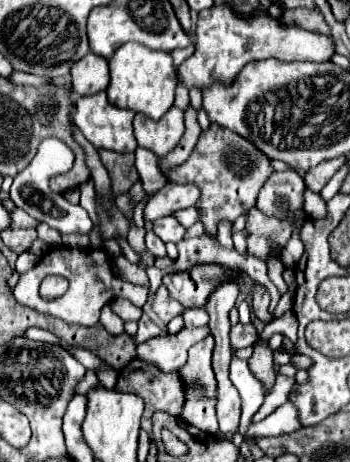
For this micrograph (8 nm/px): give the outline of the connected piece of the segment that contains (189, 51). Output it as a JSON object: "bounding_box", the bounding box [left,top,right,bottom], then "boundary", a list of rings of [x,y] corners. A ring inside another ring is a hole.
{"bounding_box":[172,36,196,68],"boundary":[[[192,36],[192,44],[190,44],[190,46],[186,46],[186,48],[178,48],[178,50],[174,50],[174,52],[172,52],[174,66],[178,68],[178,66],[180,66],[180,62],[184,62],[186,58],[190,58],[190,56],[194,54],[194,50],[196,50],[196,40],[194,40],[194,36]]]}

